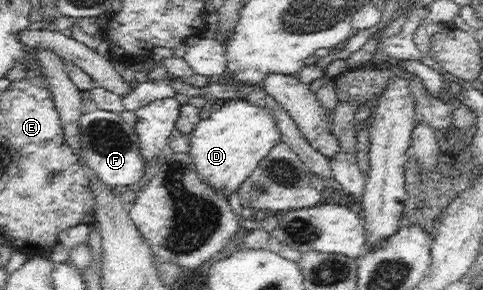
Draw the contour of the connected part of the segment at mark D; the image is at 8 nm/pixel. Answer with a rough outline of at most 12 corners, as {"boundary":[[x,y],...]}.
{"boundary":[[229,99],[197,123],[188,153],[229,198],[277,143],[272,111]]}

